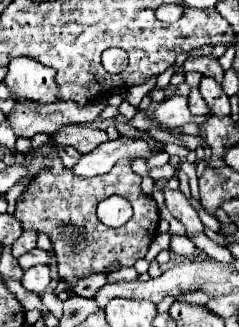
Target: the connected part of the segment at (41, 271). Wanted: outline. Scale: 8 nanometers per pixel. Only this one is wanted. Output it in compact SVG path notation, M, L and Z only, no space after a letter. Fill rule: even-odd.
M35 265L35 267L27 269L25 275L23 275L23 279L21 279L23 287L27 291L31 291L31 293L37 293L37 295L41 295L45 291L45 287L49 285L49 281L51 281L49 267L43 267L43 265Z

